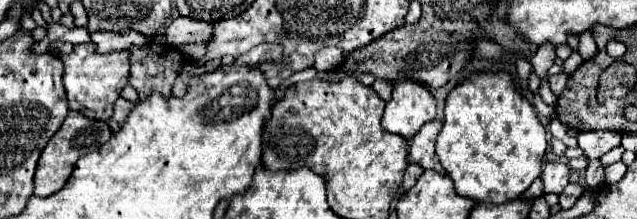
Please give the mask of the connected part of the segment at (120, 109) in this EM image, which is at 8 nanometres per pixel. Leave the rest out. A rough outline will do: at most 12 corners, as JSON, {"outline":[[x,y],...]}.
{"outline":[[116,99],[110,123],[120,125],[134,103]]}

